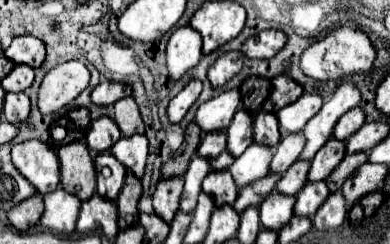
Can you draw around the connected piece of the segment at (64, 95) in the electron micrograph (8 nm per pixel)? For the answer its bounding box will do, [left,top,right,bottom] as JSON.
[39,60,89,114]

